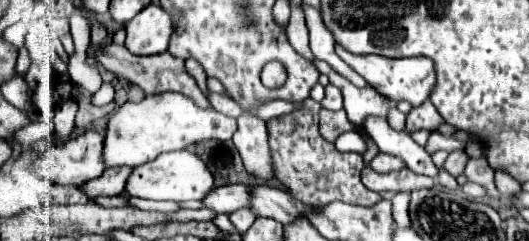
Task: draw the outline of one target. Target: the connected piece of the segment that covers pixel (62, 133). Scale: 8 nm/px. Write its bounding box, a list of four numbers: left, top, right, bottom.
[56,100,78,140]

